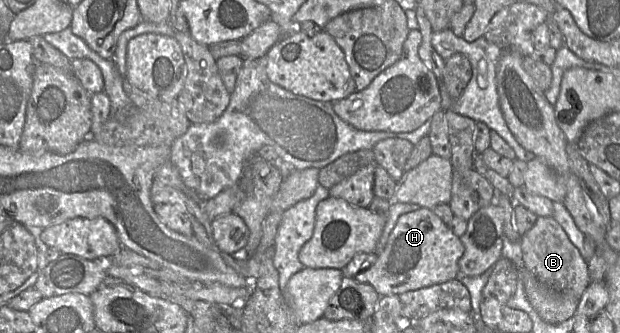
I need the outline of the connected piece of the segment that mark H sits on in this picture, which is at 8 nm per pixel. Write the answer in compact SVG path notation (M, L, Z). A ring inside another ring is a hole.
M421 207L398 218L375 263L354 279L370 284L380 296L399 295L457 278L463 253L460 238L431 209Z

